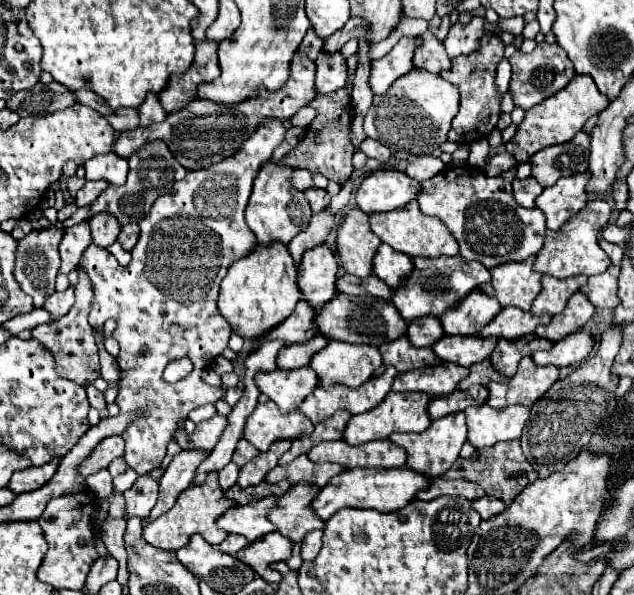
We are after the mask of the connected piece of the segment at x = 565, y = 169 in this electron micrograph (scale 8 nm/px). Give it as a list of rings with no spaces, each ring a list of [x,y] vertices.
[[[580,131],[570,143],[546,147],[530,157],[532,175],[542,187],[554,185],[560,177],[582,173],[588,169],[590,137]]]

